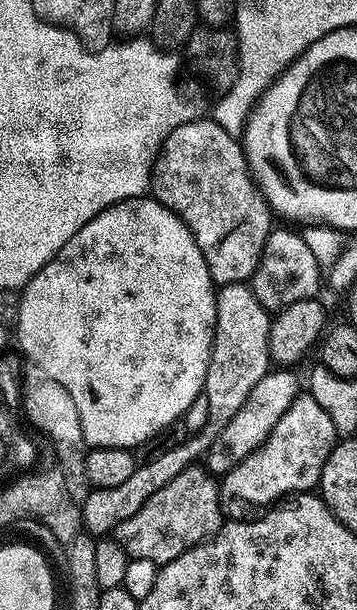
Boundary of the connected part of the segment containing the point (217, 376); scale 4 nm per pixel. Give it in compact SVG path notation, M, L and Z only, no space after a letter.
M238 282L218 287L215 303L217 304L217 320L215 321L215 339L209 360L209 372L203 385L204 396L209 400L209 420L200 430L184 437L173 452L165 452L153 464L136 465L133 476L125 480L125 484L117 484L117 488L92 489L87 499L81 503L82 525L91 536L107 536L114 531L117 524L129 520L157 488L165 488L173 476L177 476L188 466L198 463L207 453L207 449L217 439L218 434L241 409L241 404L249 397L261 378L272 369L271 352L269 350L269 328L272 315L253 296L250 285Z

